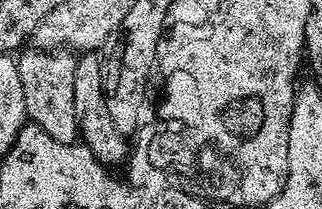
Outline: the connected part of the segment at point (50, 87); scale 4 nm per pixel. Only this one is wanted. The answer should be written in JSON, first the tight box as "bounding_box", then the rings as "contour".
{"bounding_box":[16,49,79,142],"contour":[[[66,49],[56,51],[29,50],[23,50],[16,59],[20,73],[20,85],[24,85],[26,118],[36,125],[40,125],[40,129],[44,129],[44,133],[48,133],[48,137],[52,137],[52,141],[75,142],[79,138],[79,133],[72,84],[76,78],[74,70],[78,64],[77,58]]]}

